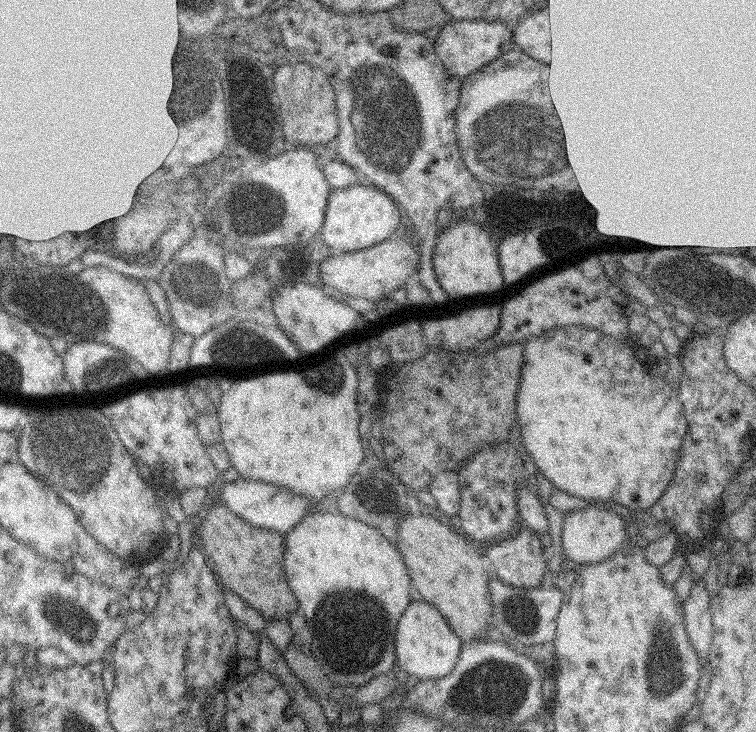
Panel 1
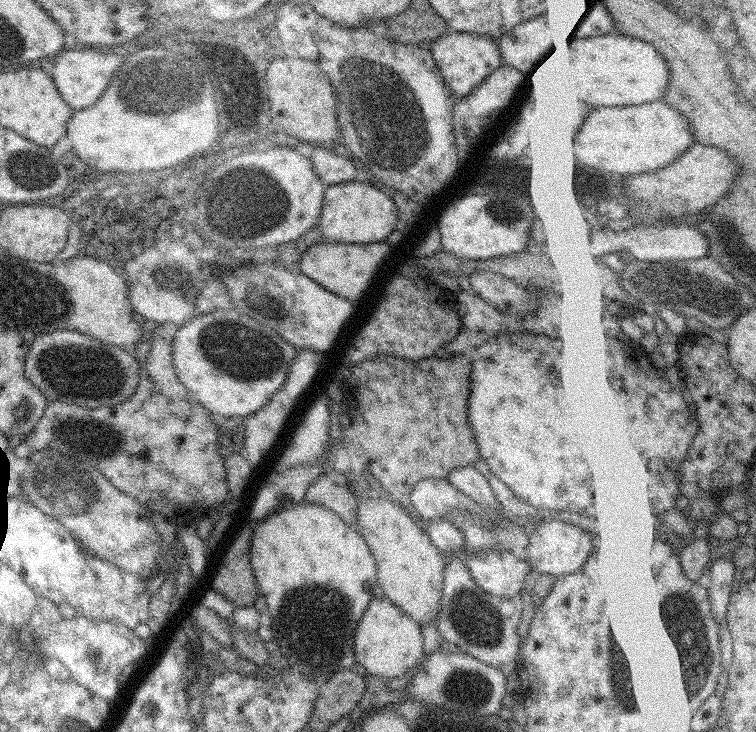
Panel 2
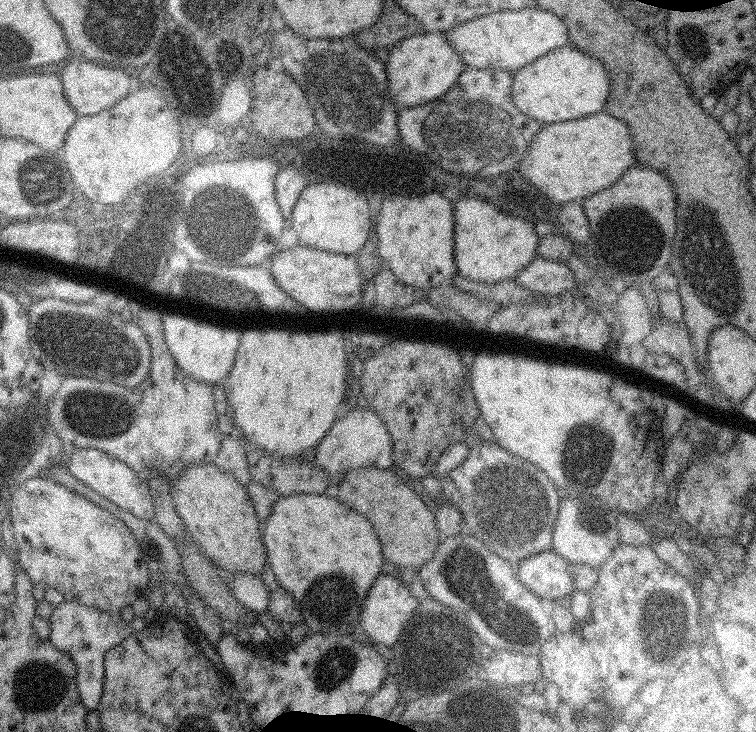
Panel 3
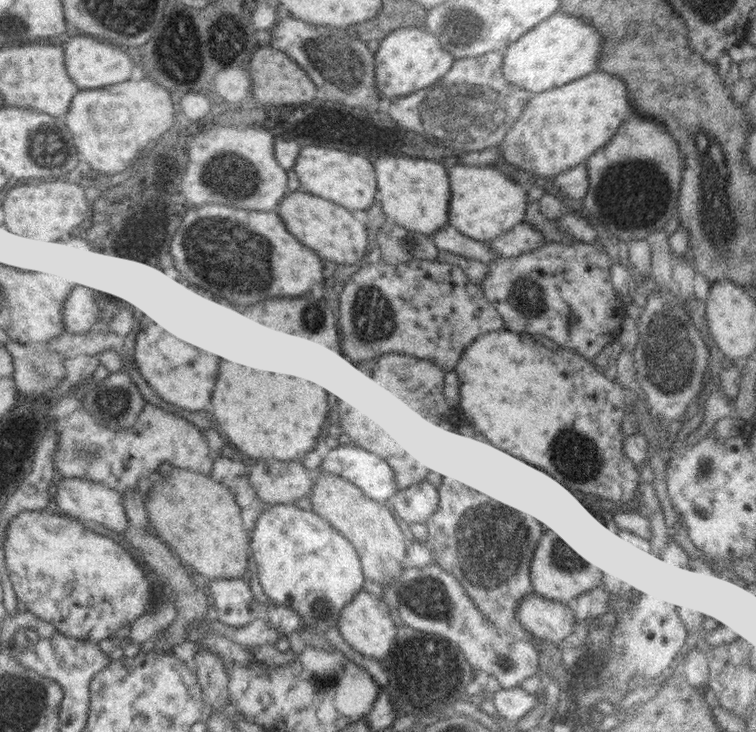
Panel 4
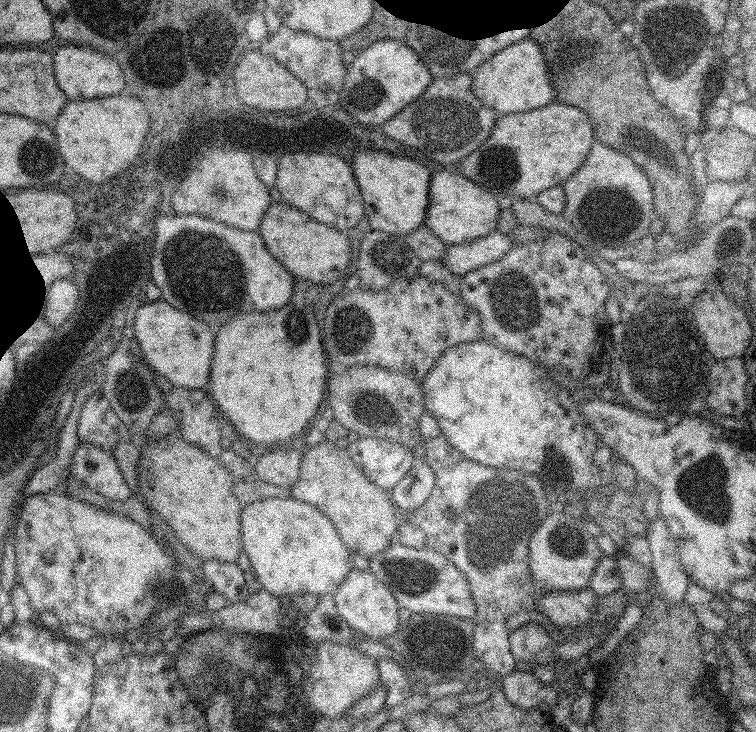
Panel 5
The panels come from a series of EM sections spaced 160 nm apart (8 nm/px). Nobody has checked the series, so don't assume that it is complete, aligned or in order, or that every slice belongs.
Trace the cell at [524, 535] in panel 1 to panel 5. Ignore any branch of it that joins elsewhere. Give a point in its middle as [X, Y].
[565, 609]

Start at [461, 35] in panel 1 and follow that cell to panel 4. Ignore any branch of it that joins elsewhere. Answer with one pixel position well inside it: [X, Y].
[408, 60]

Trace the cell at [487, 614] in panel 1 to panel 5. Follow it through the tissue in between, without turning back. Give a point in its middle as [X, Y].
[365, 517]

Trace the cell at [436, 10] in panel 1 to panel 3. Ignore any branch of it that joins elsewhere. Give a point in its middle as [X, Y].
[394, 25]

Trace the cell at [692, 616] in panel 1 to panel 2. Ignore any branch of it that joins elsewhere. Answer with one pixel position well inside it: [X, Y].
[722, 572]

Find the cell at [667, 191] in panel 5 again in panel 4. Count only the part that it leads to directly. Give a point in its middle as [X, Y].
[725, 208]

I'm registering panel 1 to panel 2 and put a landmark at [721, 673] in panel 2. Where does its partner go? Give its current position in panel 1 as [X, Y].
[701, 674]

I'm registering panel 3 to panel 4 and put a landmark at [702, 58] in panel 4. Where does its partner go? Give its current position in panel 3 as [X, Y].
[678, 112]

